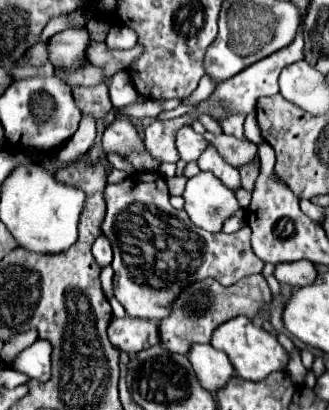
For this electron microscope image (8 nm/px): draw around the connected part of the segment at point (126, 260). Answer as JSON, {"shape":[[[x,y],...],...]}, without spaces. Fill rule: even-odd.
{"shape":[[[136,172],[130,174],[120,184],[108,184],[104,190],[106,200],[106,218],[102,222],[104,236],[110,238],[114,248],[114,296],[124,306],[128,316],[134,318],[146,318],[146,320],[162,320],[162,316],[168,316],[170,304],[174,302],[174,296],[192,282],[198,282],[202,278],[214,278],[224,286],[232,286],[242,276],[260,274],[264,268],[264,262],[254,254],[250,246],[250,234],[252,230],[244,226],[242,230],[234,234],[210,234],[200,228],[194,228],[188,214],[184,210],[176,210],[170,204],[170,194],[166,180],[160,172]]]}

